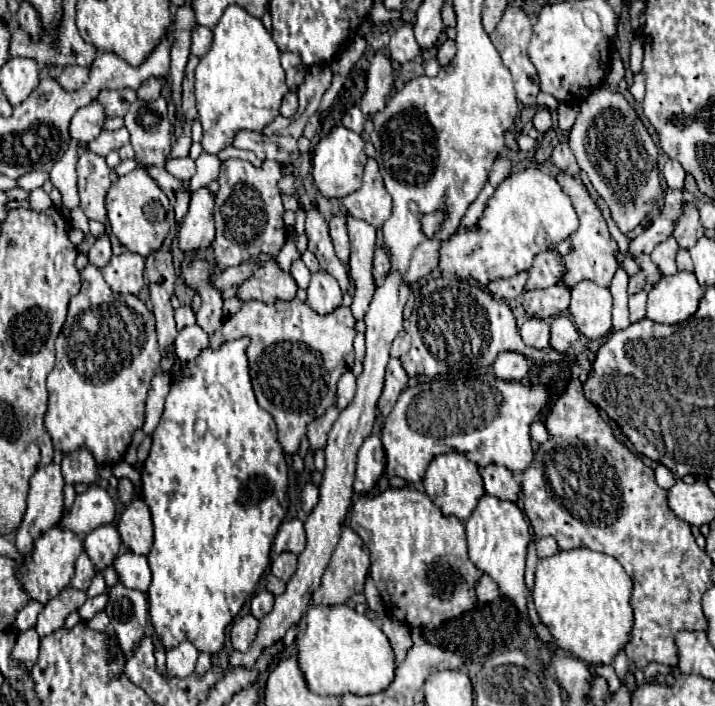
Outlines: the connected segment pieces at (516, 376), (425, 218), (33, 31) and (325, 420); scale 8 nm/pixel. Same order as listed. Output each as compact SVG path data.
M504 351L494 361L494 375L504 381L520 381L528 375L528 359L516 351Z
M432 211L432 213L428 213L428 215L418 215L418 219L420 219L420 223L422 223L424 235L426 235L428 239L432 239L432 237L440 231L444 219L448 219L448 213L446 213L446 211Z
M22 1L22 5L20 5L16 14L16 20L19 27L30 35L30 39L36 41L36 37L38 37L38 33L40 33L38 13L36 13L36 9L34 9L28 1Z
M332 405L320 419L312 421L308 425L308 443L310 443L310 451L318 451L318 449L324 449L326 447L326 439L328 439L328 431L332 429L334 421L338 419L340 411Z

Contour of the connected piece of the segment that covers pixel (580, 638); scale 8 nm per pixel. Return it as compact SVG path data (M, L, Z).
M570 549L570 551L558 551L552 557L538 559L536 565L536 585L534 585L534 605L542 619L542 623L548 627L550 635L554 637L556 645L572 655L580 655L586 663L598 663L608 665L618 651L622 651L632 635L632 579L624 571L624 567L610 555L592 551L592 549Z

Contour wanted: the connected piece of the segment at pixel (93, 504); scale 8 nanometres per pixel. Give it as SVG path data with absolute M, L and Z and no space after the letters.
M98 485L88 487L82 495L76 495L70 511L64 511L58 527L70 529L78 535L86 535L88 531L108 525L114 521L116 509L112 497Z

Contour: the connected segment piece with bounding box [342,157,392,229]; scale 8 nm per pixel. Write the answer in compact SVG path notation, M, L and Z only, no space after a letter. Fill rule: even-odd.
M370 157L364 167L362 187L342 199L342 205L356 219L364 219L374 227L382 227L392 213L392 199L384 187L378 163Z

